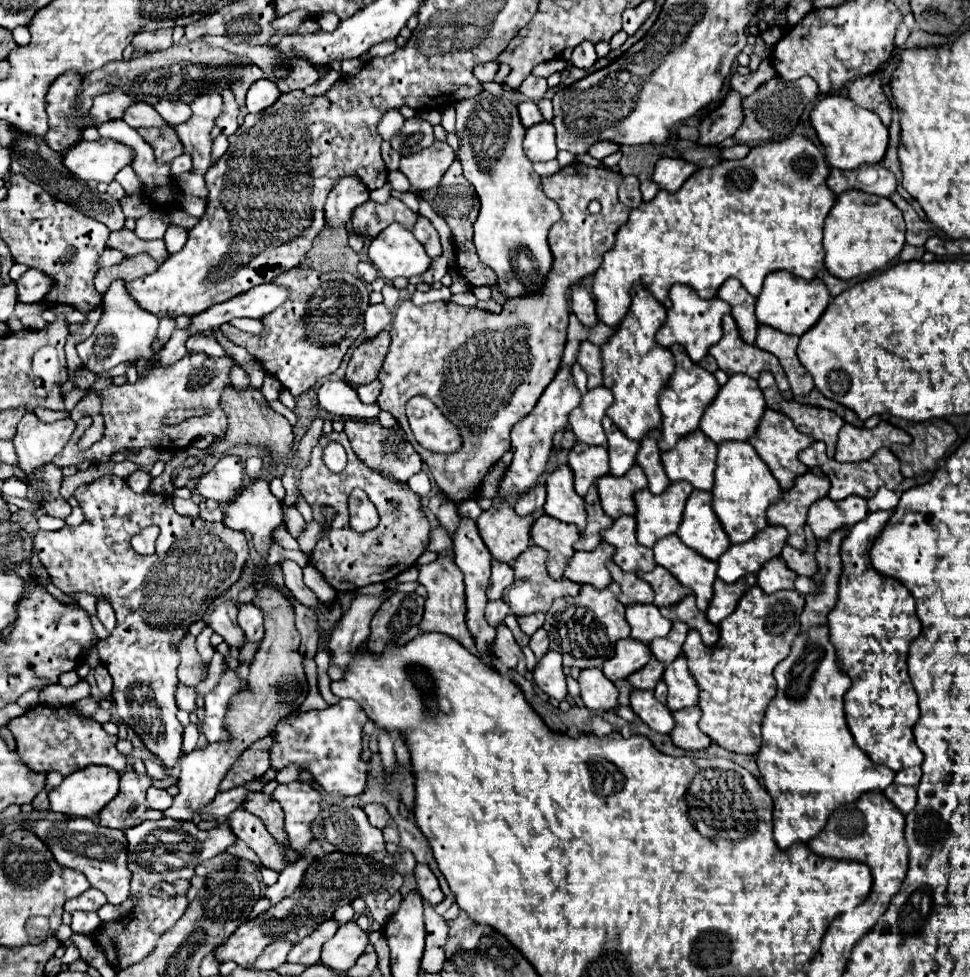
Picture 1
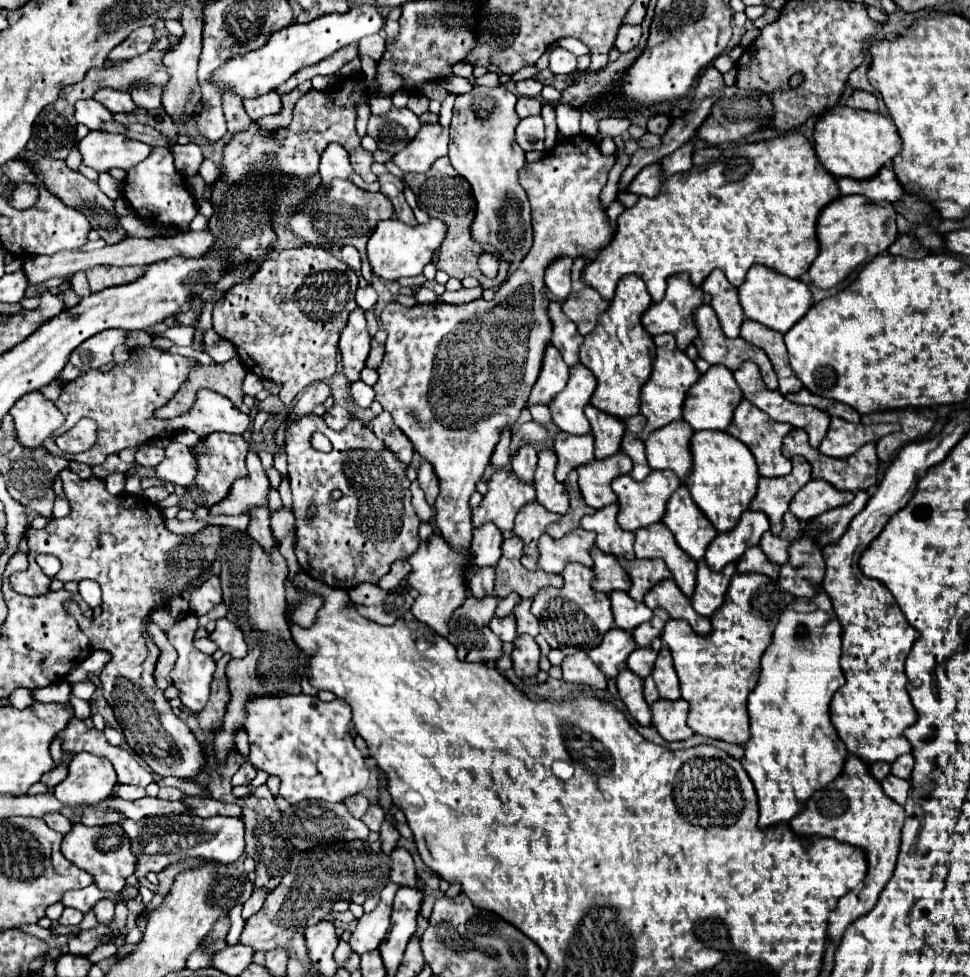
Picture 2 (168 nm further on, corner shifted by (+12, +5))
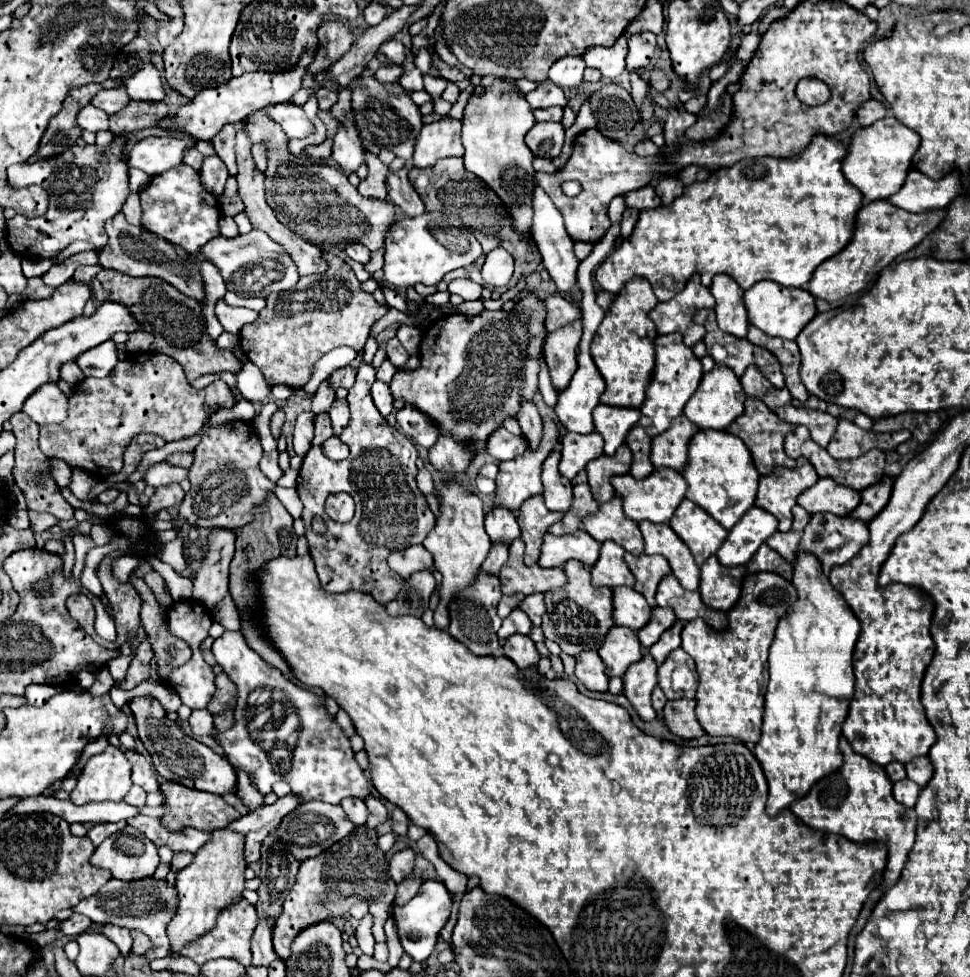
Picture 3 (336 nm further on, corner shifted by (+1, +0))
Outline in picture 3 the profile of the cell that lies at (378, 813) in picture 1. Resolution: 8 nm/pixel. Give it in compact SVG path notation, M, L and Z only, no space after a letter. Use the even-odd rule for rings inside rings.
M357 797L343 799L341 801L341 807L347 813L349 821L353 821L355 825L363 825L367 821L367 807L365 807L363 799L357 799Z

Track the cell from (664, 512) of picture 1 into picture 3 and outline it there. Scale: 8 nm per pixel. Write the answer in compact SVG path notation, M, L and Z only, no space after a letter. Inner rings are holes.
M657 467L645 479L635 479L631 475L619 475L619 477L615 475L615 479L611 479L611 485L615 493L619 493L623 499L625 515L637 523L643 519L649 519L653 523L669 523L671 515L675 513L675 507L685 499L685 491L687 491L687 481L681 477L681 473L663 467Z

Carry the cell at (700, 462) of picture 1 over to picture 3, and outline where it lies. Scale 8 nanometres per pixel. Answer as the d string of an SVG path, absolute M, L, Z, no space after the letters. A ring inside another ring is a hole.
M685 415L673 419L671 427L665 433L653 437L651 463L655 467L671 467L681 471L687 459L687 445L695 433L697 433L697 425L691 423Z

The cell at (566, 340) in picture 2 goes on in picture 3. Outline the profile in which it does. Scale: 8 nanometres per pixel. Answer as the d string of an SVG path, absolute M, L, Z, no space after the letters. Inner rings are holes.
M553 293L549 295L545 301L545 307L547 307L547 321L545 321L545 327L547 331L555 331L567 323L571 323L573 319L577 319L581 315L581 311L577 307L573 307L563 295L559 293Z

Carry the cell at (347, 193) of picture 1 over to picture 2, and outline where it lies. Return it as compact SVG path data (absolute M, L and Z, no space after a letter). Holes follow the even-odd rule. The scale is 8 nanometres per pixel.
M328 144L328 148L322 154L320 160L320 178L322 186L330 186L334 178L350 178L352 176L352 166L348 160L348 152L340 144Z

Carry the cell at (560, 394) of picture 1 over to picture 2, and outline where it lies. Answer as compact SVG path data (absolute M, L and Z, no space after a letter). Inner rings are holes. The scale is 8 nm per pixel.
M550 344L544 354L542 372L528 398L528 408L536 406L536 404L550 404L554 400L554 396L564 390L566 382L568 382L568 366L564 364L558 350Z

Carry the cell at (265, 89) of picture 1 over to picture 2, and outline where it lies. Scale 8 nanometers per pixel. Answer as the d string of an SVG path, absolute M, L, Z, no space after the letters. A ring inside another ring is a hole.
M272 90L270 94L262 94L262 98L246 98L242 100L248 116L252 120L258 120L268 114L276 114L280 110L280 96Z

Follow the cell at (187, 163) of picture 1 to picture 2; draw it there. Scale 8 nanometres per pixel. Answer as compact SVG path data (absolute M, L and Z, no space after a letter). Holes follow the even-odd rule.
M190 142L186 146L180 146L180 144L174 144L172 148L172 154L174 154L174 166L176 170L182 174L182 176L192 176L198 172L200 168L200 162L202 162L202 150L198 148L198 144Z

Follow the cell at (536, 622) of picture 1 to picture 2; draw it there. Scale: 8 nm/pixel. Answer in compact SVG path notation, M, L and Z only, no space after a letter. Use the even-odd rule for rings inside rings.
M508 594L504 600L498 602L496 616L508 616L508 614L512 614L514 604L518 604L518 602L520 602L520 596L518 596L518 594Z

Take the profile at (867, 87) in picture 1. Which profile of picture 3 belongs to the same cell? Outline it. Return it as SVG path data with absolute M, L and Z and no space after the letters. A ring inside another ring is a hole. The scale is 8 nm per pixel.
M869 99L865 103L861 103L861 107L857 109L857 121L861 127L869 127L871 123L883 119L887 115L885 107L881 101L875 101L875 99Z

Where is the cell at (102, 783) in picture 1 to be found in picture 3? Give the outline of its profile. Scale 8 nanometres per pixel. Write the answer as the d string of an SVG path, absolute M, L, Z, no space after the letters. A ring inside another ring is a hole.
M107 745L99 755L93 755L71 793L75 805L101 803L101 801L121 801L131 789L131 763L119 747Z

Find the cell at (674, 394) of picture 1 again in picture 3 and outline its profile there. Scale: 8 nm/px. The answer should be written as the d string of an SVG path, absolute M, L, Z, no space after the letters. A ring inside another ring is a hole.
M679 333L659 335L653 341L653 345L655 345L655 367L653 367L651 387L647 389L647 399L641 405L641 413L653 421L653 435L659 435L671 425L673 417L683 413L685 403L695 393L703 377L703 369L699 359L693 355L693 351L685 347Z

